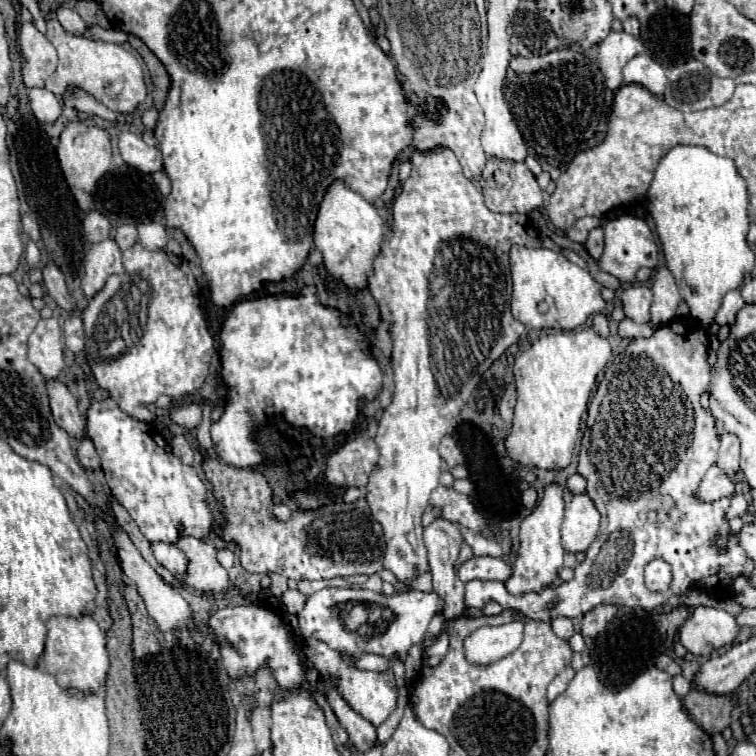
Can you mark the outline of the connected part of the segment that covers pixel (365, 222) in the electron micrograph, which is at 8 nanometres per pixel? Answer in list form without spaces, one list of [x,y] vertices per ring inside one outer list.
[[[341,179],[333,181],[319,205],[319,213],[315,219],[313,241],[315,247],[323,253],[323,263],[327,271],[341,279],[349,289],[363,289],[367,285],[367,277],[373,271],[371,261],[379,253],[383,239],[383,219],[377,209],[365,201],[359,193],[349,189]]]

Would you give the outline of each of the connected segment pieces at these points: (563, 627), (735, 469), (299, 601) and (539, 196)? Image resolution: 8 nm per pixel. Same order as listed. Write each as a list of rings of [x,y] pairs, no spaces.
[[[565,617],[555,619],[555,621],[551,623],[551,627],[553,627],[553,633],[555,633],[557,637],[561,637],[561,639],[569,639],[569,637],[575,633],[571,619],[565,619]]]
[[[727,431],[721,433],[721,449],[719,449],[719,459],[717,465],[729,473],[735,475],[735,479],[741,479],[741,469],[739,469],[739,437],[731,435]]]
[[[289,589],[285,595],[283,595],[283,605],[289,613],[301,613],[303,611],[303,605],[305,605],[305,595],[301,595],[299,591],[295,589]]]
[[[487,159],[487,165],[481,175],[481,191],[485,195],[485,205],[497,213],[531,213],[543,205],[543,193],[537,185],[535,175],[527,169],[525,163]]]

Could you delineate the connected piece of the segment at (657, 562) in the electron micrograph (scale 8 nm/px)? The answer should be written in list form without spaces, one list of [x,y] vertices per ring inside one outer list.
[[[653,559],[645,567],[645,585],[651,591],[667,591],[671,585],[671,565],[663,559]]]

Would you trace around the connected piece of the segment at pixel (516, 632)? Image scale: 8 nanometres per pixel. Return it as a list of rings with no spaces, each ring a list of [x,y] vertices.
[[[521,619],[499,627],[477,629],[465,641],[467,659],[475,665],[487,665],[491,661],[497,661],[499,657],[505,657],[507,653],[513,653],[523,641],[523,629],[525,623]]]

